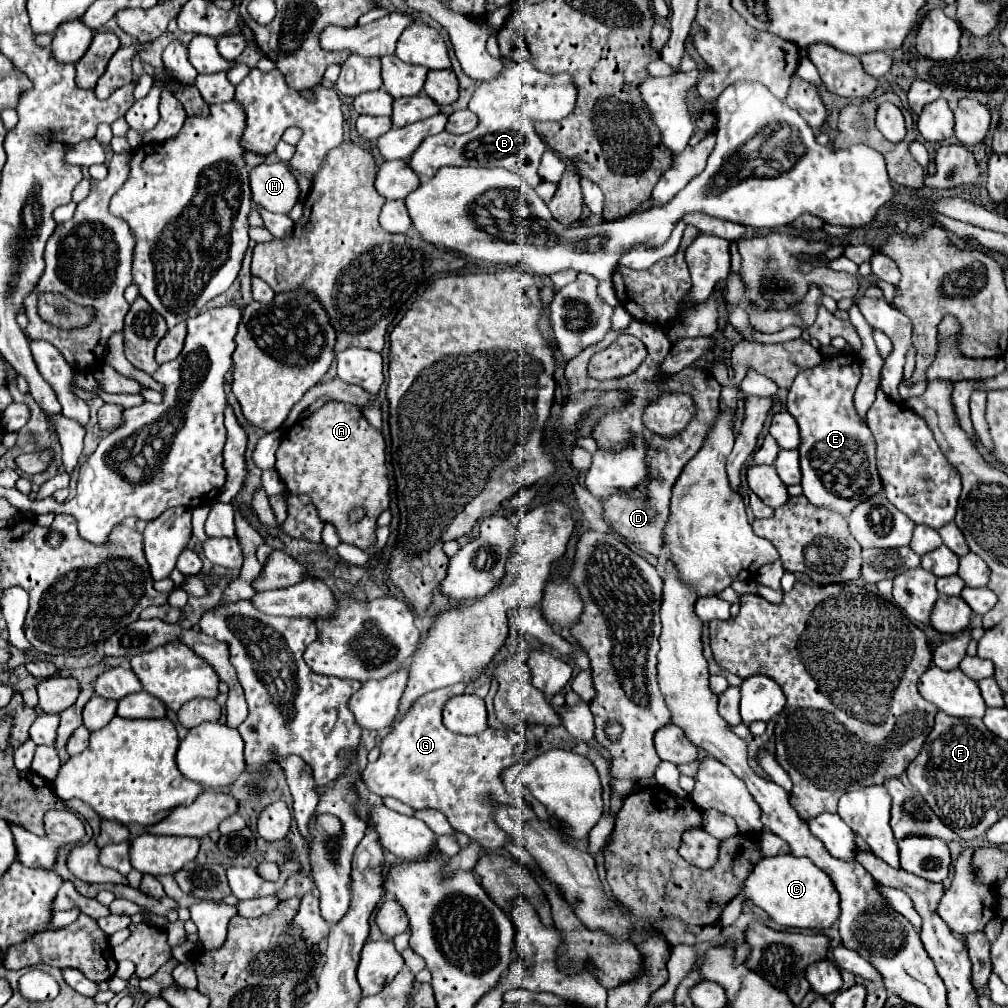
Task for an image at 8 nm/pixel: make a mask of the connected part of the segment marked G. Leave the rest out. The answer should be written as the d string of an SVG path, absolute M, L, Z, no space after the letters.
M446 686L424 694L408 714L396 722L380 744L380 758L364 768L364 784L378 796L392 796L416 810L440 810L454 830L470 836L486 850L498 850L508 844L508 836L492 822L488 798L510 802L502 784L502 770L520 761L526 739L514 730L486 728L482 734L466 736L450 732L442 726L440 706L454 694L462 694L466 686Z

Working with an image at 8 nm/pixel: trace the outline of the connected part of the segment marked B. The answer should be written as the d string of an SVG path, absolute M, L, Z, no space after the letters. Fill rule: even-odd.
M502 58L504 68L496 78L482 82L468 108L478 116L478 126L462 136L440 132L424 138L418 150L410 158L410 168L426 178L432 178L442 166L500 166L516 174L522 174L526 182L536 188L542 178L538 176L540 156L548 148L546 142L536 134L534 124L540 120L560 120L574 110L576 88L568 74L544 74L530 62L512 62Z

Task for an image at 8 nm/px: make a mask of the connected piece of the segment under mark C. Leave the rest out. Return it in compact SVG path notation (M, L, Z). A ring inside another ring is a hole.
M772 856L756 862L752 874L744 882L744 892L729 902L722 911L719 924L730 926L742 912L744 899L752 900L756 906L768 912L768 916L788 928L806 928L806 930L824 930L830 928L840 916L840 898L832 880L824 870L820 870L808 858L796 856Z

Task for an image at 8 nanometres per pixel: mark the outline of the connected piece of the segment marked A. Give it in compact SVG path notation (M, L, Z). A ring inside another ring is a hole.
M328 402L322 408L318 408L312 416L298 420L284 436L278 452L276 452L276 464L274 464L280 480L284 482L284 492L270 496L270 506L276 514L278 522L284 522L288 516L286 498L292 494L306 494L310 502L316 506L318 516L322 522L330 522L338 530L340 542L368 548L376 544L376 518L388 508L390 496L388 496L388 478L386 478L386 466L384 466L384 438L382 434L362 416L356 404L340 404L340 402ZM356 506L362 506L366 510L366 518L358 522L356 526L348 524L348 512Z

